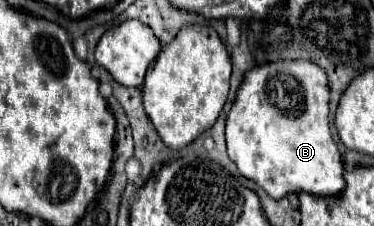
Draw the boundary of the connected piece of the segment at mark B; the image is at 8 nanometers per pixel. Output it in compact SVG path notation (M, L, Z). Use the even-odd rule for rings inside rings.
M283 61L253 67L245 73L233 107L227 115L227 155L237 165L241 175L255 181L273 199L281 199L289 193L307 191L321 197L339 195L345 187L343 159L331 137L329 129L329 83L325 71L309 61ZM283 107L293 107L293 113L285 113Z

